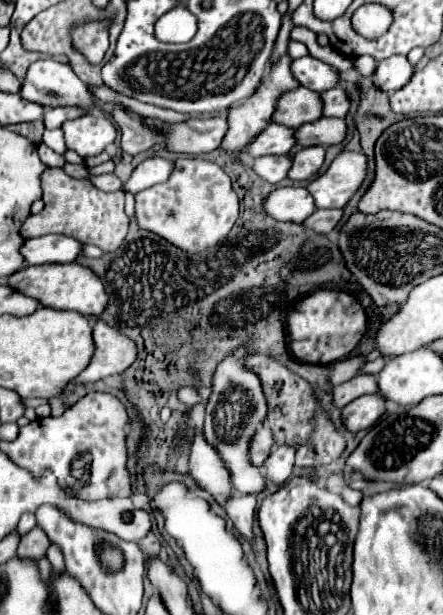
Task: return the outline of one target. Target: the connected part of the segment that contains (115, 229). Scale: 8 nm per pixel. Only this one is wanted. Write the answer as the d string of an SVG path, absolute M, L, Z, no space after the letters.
M47 168L41 174L41 190L45 208L39 214L31 214L23 226L21 236L25 238L39 238L45 234L65 234L81 244L95 244L107 252L115 252L129 228L129 218L123 212L123 198L125 192L103 192L91 184L91 180L77 180L63 172L63 168Z

